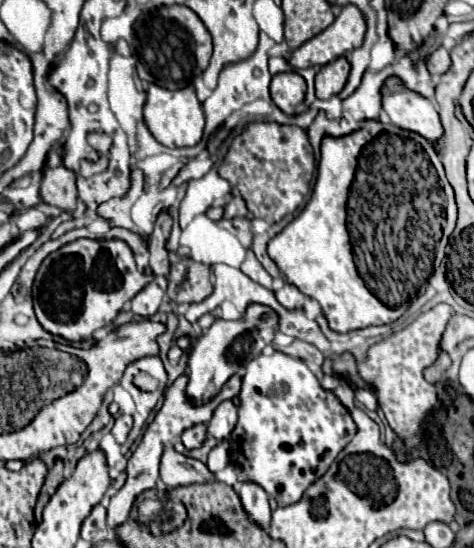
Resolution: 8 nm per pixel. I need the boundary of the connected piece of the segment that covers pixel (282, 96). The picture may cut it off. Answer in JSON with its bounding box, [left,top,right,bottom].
[270,71,306,115]

